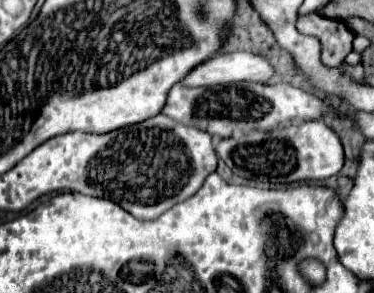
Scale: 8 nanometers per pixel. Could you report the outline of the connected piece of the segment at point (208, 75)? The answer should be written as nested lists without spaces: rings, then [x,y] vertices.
[[[234,51],[220,53],[204,65],[198,65],[184,77],[184,85],[202,87],[202,85],[224,85],[234,81],[252,81],[252,83],[272,83],[276,71],[270,61],[252,51]]]

